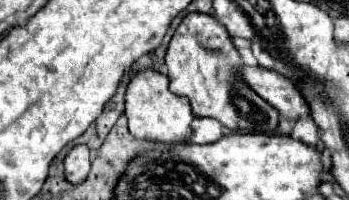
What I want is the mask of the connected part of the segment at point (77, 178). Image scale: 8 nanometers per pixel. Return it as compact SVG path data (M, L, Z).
M78 144L74 146L66 160L64 160L64 168L66 168L66 178L72 184L80 184L82 180L86 180L88 172L90 172L90 158L88 158L88 146L86 144Z

